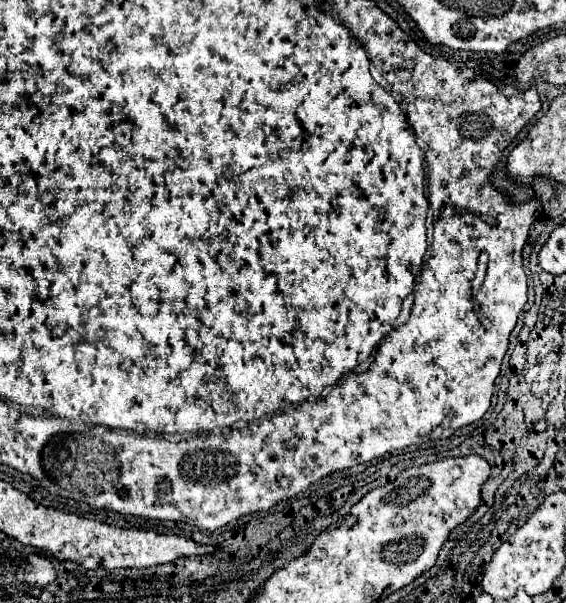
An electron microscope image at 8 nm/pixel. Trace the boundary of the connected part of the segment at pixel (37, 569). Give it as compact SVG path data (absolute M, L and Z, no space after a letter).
M32 554L32 556L28 556L28 562L30 562L28 564L30 572L26 574L26 582L28 584L46 586L56 578L56 570L52 568L52 564L46 558L42 558L38 554Z

